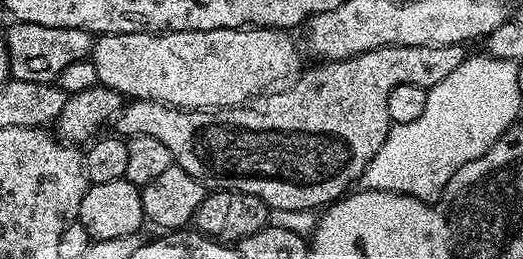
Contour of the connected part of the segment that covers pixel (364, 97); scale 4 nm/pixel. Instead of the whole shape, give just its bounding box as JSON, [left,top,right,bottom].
[113,44,465,212]

